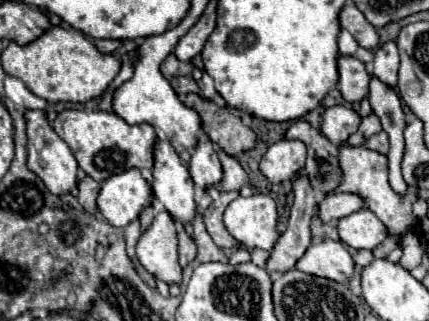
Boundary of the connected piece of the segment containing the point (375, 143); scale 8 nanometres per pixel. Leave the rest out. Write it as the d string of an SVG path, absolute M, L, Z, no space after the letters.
M382 130L382 132L366 138L364 146L370 148L370 150L376 150L376 152L380 152L380 154L386 154L386 152L388 152L388 146L390 146L390 144L388 144L388 134Z

